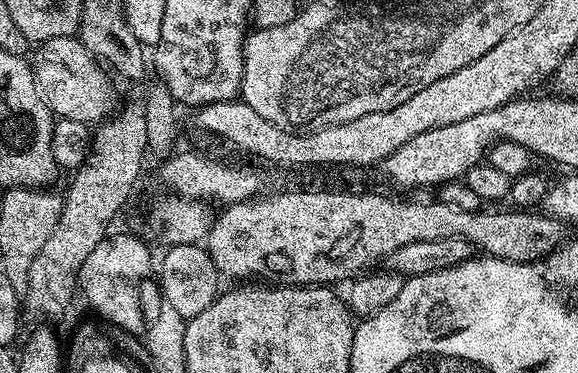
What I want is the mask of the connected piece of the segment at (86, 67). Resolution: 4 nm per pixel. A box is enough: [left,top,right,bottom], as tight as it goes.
[30,35,117,125]

